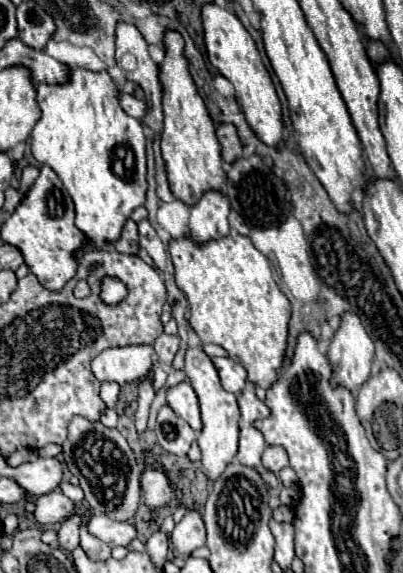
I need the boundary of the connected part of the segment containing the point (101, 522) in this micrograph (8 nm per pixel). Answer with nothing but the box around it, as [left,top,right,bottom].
[89,515,137,547]

